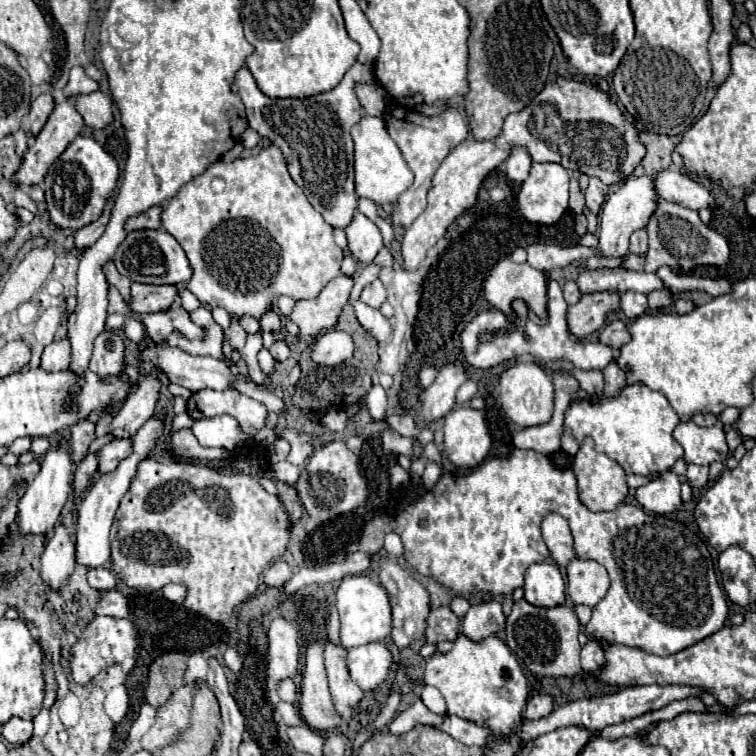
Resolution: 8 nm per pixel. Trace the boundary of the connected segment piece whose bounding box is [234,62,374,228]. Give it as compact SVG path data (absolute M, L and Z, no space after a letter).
M356 62L336 88L302 100L272 100L264 96L246 66L234 76L238 96L246 106L248 124L260 132L260 136L268 136L270 142L282 150L292 180L304 190L308 202L332 228L346 228L356 212L354 148L350 136L350 128L362 118L362 110L354 94L356 82L374 82L372 66Z

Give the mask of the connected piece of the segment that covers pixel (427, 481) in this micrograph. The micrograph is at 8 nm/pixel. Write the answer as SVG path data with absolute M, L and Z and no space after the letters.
M430 462L428 466L426 466L426 470L424 470L424 486L430 490L436 482L438 482L438 478L442 476L442 470L440 470L440 466L436 464L436 462Z

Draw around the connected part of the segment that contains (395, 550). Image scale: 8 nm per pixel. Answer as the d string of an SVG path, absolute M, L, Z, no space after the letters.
M396 532L386 534L386 538L384 538L384 550L388 554L392 554L392 556L404 556L404 546L402 546L402 540L400 540L400 536Z

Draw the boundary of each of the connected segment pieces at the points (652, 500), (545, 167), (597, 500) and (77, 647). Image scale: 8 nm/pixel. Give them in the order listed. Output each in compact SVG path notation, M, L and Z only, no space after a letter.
M674 472L660 474L656 480L636 490L638 502L654 514L672 514L680 508L680 480Z
M534 162L518 194L518 208L532 224L556 224L568 208L570 174L560 164Z
M584 438L584 442L580 444L580 450L574 456L572 470L574 470L576 478L578 478L580 498L590 510L614 510L618 504L624 502L624 498L628 494L626 474L624 474L624 470L620 468L618 462L614 462L606 454L596 452L592 438Z
M96 616L92 618L84 632L78 636L74 646L70 648L70 672L72 680L76 684L88 684L96 674L100 674L104 668L112 664L120 664L126 656L136 654L136 626L132 620L124 618L106 618L106 616Z

